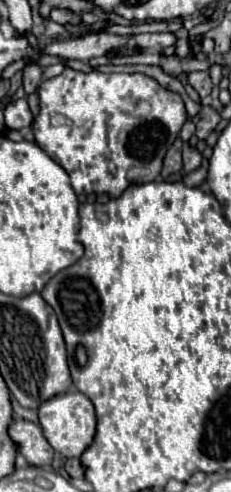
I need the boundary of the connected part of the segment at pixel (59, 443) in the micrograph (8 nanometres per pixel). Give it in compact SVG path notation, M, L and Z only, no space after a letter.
M70 390L64 394L58 394L50 400L46 400L40 410L38 410L40 426L50 442L50 446L60 452L64 458L78 458L82 452L92 444L94 434L96 434L96 416L94 416L94 406L88 396L84 396L78 390Z

